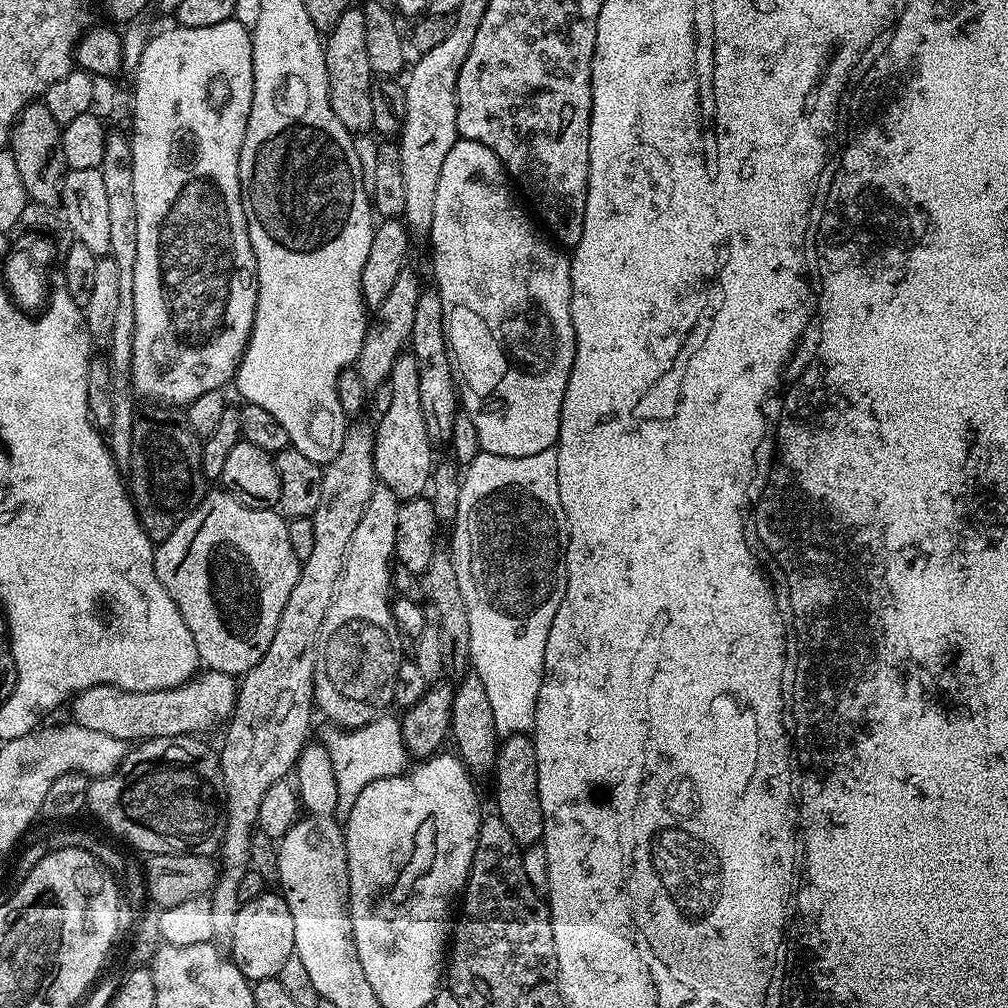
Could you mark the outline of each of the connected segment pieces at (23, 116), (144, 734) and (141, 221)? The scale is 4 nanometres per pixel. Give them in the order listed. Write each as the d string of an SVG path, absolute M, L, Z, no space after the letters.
M33 102L20 111L20 117L12 126L10 151L14 158L14 166L18 166L18 174L22 178L22 186L26 186L29 201L33 204L55 205L60 198L60 182L64 178L66 165L60 149L60 133L62 125L46 110L42 102Z
M211 670L201 671L184 684L174 686L170 690L146 690L135 692L134 690L122 690L114 686L90 686L86 690L73 696L70 701L72 707L71 723L82 726L86 730L94 730L101 734L110 734L110 738L139 742L141 740L153 740L154 738L174 738L175 736L196 736L208 732L225 723L236 709L237 677L225 672Z
M235 19L222 22L218 26L202 26L201 28L182 28L171 26L165 32L160 32L149 39L146 50L142 50L142 62L138 62L134 79L136 79L136 93L132 96L132 169L134 170L134 202L138 202L138 262L134 262L134 358L132 359L132 392L137 397L149 396L149 401L159 402L164 406L187 406L194 402L194 398L199 398L202 394L210 394L210 390L221 390L224 383L231 381L236 375L236 368L240 365L242 354L248 345L248 339L252 333L252 323L256 313L256 259L254 250L250 246L250 234L248 233L248 223L244 217L246 211L246 200L242 195L242 185L240 182L240 151L246 147L248 138L248 119L254 115L252 111L252 95L254 90L254 62L252 61L252 34L249 25L244 22L237 22Z

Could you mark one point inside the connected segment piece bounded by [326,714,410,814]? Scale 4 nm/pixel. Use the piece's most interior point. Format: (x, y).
(361, 755)

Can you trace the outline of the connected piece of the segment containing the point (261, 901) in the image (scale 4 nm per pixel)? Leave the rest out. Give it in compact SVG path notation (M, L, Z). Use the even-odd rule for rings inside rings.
M266 890L258 898L241 903L234 918L234 934L230 941L230 959L242 970L250 982L275 980L279 977L284 963L295 951L294 917L290 915L290 906L283 896L275 891Z

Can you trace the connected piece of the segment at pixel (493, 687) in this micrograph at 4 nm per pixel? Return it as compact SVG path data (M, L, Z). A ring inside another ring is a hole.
M555 448L530 454L526 458L506 458L481 450L463 469L458 494L458 514L451 525L450 555L454 574L458 574L458 590L466 598L466 614L472 624L470 634L471 667L482 678L490 706L494 710L494 726L501 737L531 733L538 706L538 690L542 686L546 638L550 622L562 606L566 594L566 550L568 523L562 498L558 498L558 458Z

